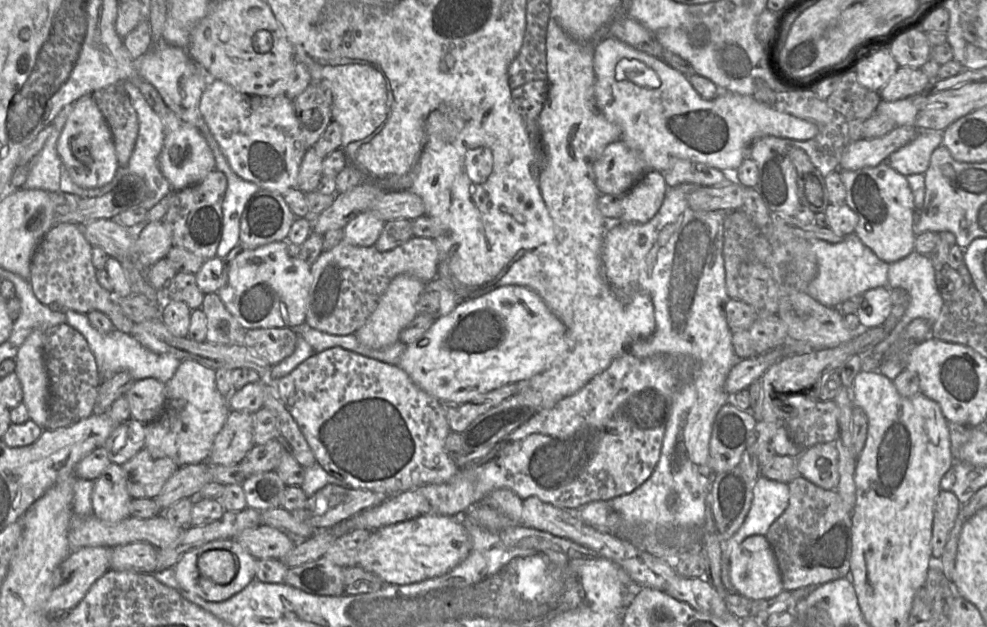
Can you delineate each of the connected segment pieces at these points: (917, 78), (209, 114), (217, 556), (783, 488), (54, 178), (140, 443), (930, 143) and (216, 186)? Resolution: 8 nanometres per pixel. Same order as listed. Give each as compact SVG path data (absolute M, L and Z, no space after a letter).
M899 67L879 94L881 100L896 101L925 91L932 82L920 68Z
M210 79L200 100L200 112L231 169L261 190L284 195L296 188L306 152L293 100L285 95L265 97L241 93L229 84Z
M205 552L199 557L197 566L201 576L219 585L228 584L235 576L234 561L225 552Z
M762 475L753 490L751 508L739 530L728 540L722 541L721 580L728 591L734 591L729 577L730 556L747 537L765 536L776 519L789 505L789 485L770 480Z
M72 104L66 105L54 118L53 131L41 151L28 163L29 175L21 188L40 189L48 192L60 191L62 162L56 145L71 109Z
M131 418L117 424L102 446L113 464L122 465L145 448L145 426Z
M919 130L911 142L893 152L887 161L890 167L904 176L924 174L929 168L934 150L942 142L942 131Z
M213 170L198 184L172 194L169 209L162 220L172 237L173 246L184 248L204 260L216 256L222 235L222 205L226 189L226 175Z

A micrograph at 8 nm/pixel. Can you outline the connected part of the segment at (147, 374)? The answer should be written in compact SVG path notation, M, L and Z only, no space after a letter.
M66 310L66 324L80 332L86 339L97 364L97 369L101 378L104 380L112 378L119 372L128 372L135 381L153 378L164 384L168 382L175 374L180 360L166 354L157 354L142 346L132 336L114 329L109 333L101 333L96 330L89 322L86 314Z

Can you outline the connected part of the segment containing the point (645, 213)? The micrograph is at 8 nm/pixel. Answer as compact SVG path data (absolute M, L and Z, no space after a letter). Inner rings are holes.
M650 170L623 195L621 222L646 223L660 209L668 190L661 172Z

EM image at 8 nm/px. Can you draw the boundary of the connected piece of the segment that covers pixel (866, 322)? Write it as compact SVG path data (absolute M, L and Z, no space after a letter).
M877 287L870 289L858 297L859 317L863 329L875 328L883 325L892 312L891 289Z

